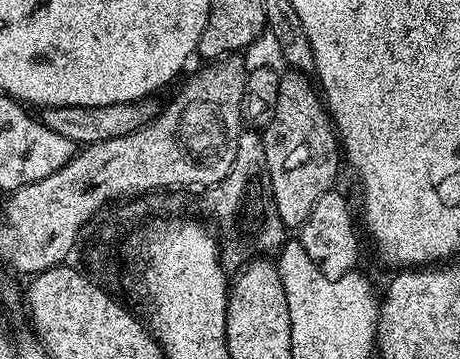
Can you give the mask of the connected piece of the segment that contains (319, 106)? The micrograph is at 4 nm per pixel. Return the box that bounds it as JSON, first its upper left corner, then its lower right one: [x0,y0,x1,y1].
[261,71,340,230]

